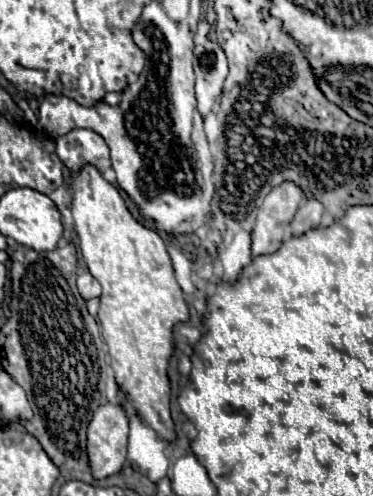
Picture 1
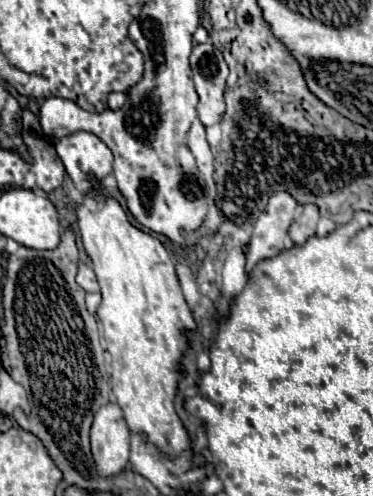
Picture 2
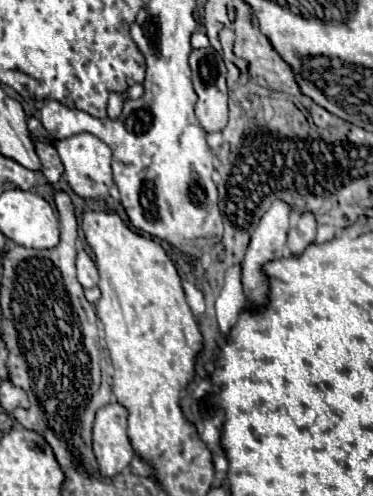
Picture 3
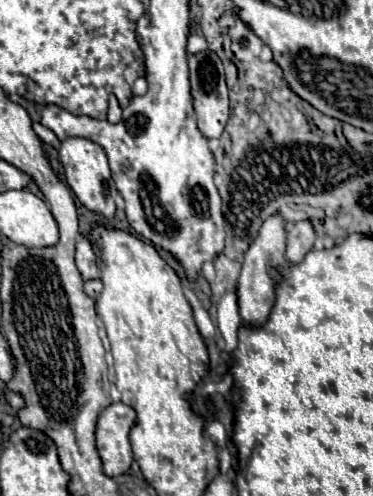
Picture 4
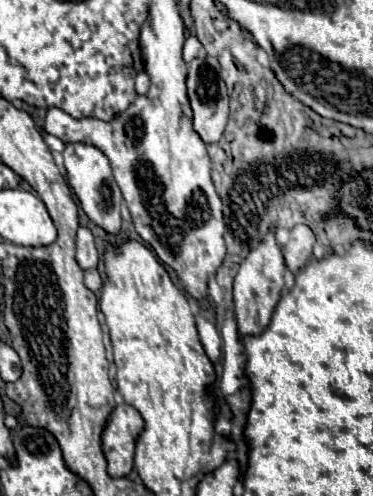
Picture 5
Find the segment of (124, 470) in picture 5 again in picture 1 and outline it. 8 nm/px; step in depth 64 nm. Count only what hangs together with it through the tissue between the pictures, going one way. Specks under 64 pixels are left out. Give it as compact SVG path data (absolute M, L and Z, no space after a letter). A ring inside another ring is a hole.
M118 404L100 406L88 426L88 458L96 480L118 474L126 462L128 418Z

